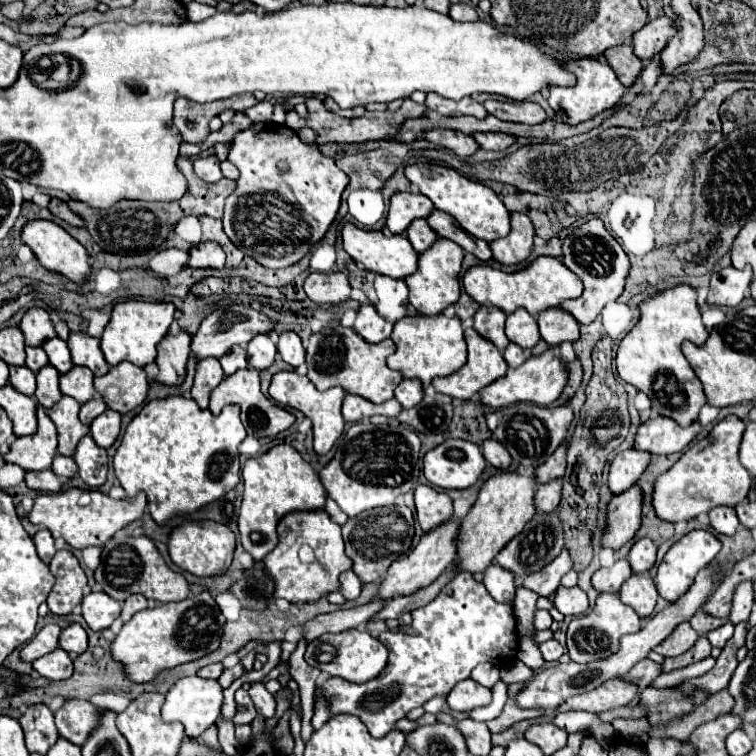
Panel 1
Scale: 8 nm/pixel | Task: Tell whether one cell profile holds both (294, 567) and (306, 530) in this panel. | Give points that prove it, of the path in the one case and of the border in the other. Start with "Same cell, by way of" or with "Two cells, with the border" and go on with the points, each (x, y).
Same cell, by way of (291, 557)

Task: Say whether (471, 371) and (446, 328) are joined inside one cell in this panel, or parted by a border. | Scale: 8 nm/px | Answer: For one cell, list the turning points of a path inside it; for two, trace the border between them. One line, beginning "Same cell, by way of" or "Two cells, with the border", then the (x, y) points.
Two cells, with the border (431, 389), (433, 379), (448, 377), (462, 369), (463, 365), (467, 362), (468, 349), (463, 323)

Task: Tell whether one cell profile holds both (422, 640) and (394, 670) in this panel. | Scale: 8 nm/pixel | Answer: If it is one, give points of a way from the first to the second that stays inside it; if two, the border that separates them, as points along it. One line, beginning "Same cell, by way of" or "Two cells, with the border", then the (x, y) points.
Same cell, by way of (408, 652)

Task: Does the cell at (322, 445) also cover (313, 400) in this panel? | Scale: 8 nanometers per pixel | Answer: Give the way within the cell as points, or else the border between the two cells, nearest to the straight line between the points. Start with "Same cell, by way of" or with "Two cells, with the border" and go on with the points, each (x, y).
Same cell, by way of (325, 420)

